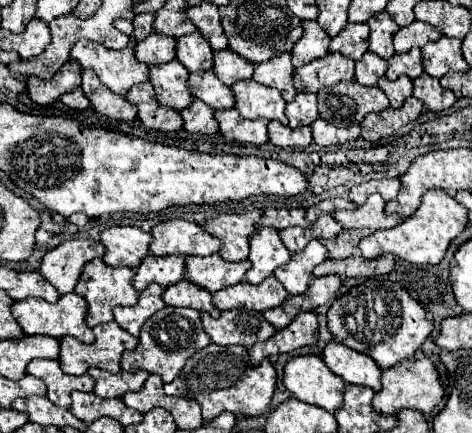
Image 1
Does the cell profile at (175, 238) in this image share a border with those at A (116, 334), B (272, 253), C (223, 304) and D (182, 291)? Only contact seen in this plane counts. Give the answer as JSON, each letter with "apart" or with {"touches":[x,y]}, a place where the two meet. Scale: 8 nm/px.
{"A":"apart","B":"apart","C":"apart","D":"apart"}

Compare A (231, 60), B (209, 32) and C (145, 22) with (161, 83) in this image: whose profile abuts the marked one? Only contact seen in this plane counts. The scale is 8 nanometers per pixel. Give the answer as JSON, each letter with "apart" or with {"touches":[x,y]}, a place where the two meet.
{"A":"apart","B":"apart","C":"apart"}

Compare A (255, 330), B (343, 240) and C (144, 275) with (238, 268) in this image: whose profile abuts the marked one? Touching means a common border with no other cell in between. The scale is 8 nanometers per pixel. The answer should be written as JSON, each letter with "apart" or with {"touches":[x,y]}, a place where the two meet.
{"A":"apart","B":"apart","C":{"touches":[184,267]}}

